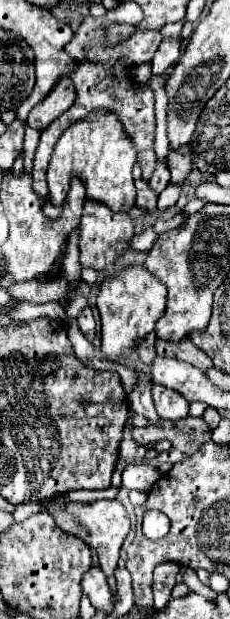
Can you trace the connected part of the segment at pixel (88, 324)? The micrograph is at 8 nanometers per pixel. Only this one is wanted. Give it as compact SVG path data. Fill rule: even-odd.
M86 308L86 310L82 312L82 316L78 318L78 326L80 326L80 330L82 330L82 332L86 332L86 338L88 338L88 340L92 340L92 338L94 338L94 332L96 332L96 330L94 330L94 326L96 326L96 324L94 324L92 310L90 310L90 308Z

